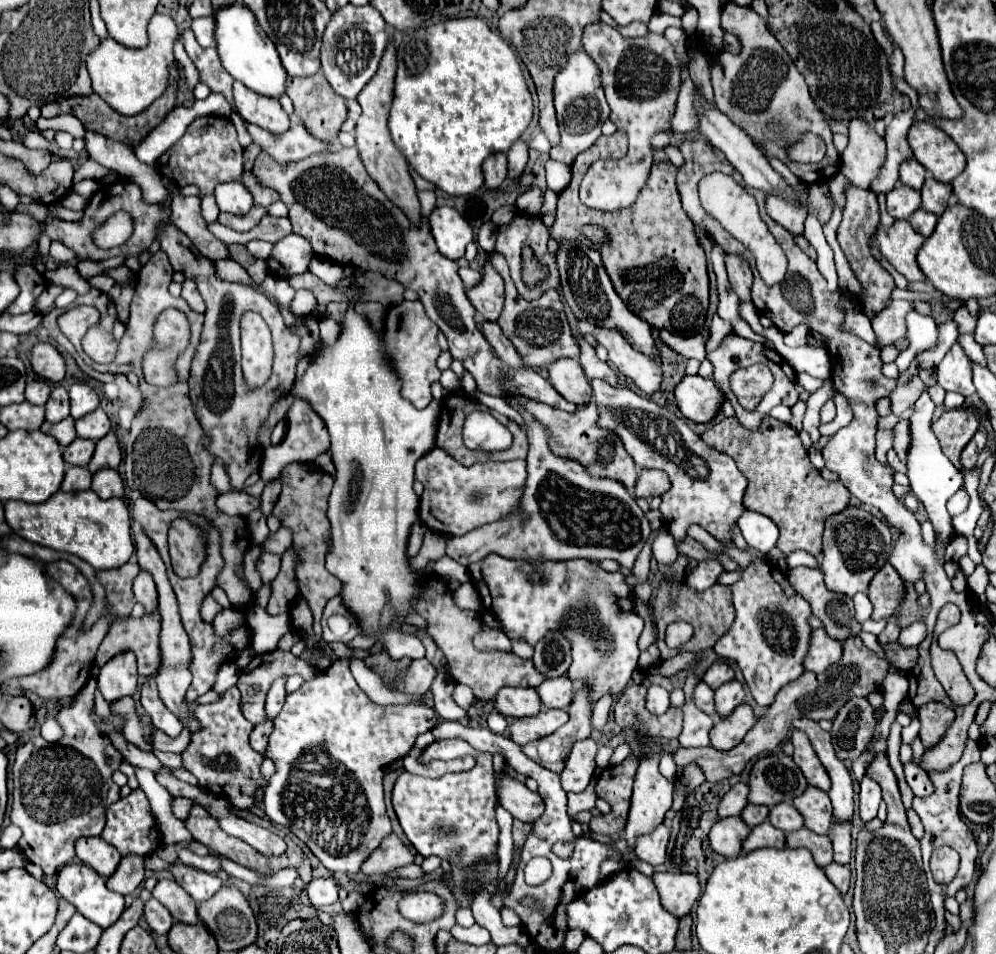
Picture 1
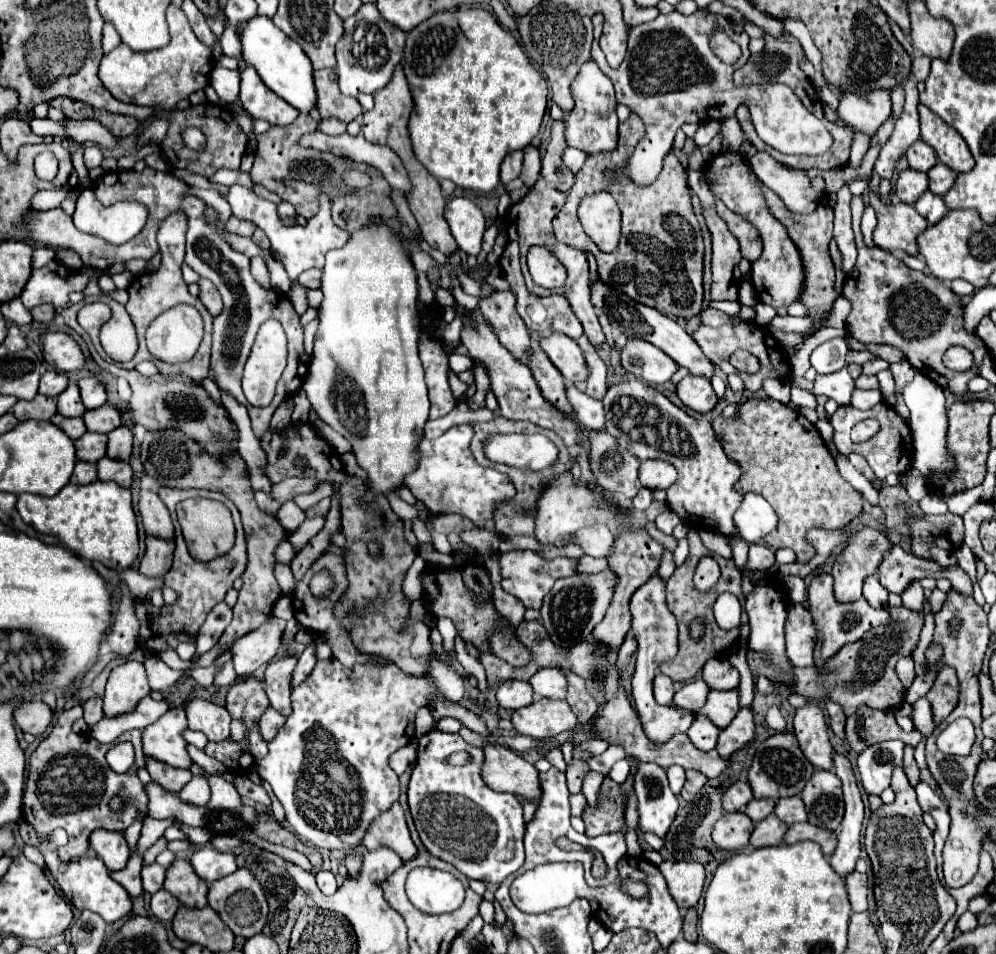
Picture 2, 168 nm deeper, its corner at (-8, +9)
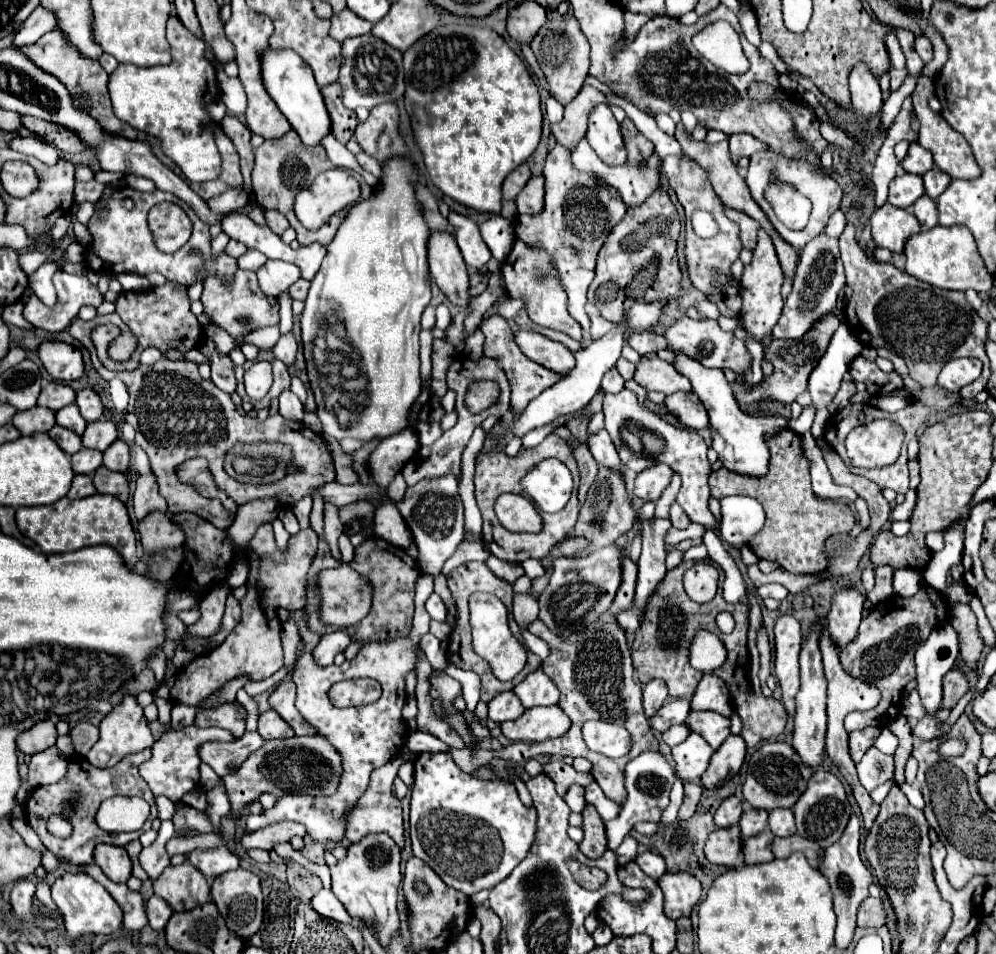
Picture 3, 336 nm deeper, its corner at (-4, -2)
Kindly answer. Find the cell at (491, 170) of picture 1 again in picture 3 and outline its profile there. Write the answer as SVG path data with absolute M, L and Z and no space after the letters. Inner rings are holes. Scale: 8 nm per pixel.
M520 164L514 172L510 172L502 184L502 196L506 200L514 200L518 192L526 186L526 180L530 178L530 168L526 164Z

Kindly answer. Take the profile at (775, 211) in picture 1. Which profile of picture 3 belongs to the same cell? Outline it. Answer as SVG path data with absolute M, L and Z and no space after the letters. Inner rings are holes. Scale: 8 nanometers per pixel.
M770 150L766 152L756 152L754 156L750 156L750 168L748 168L748 174L746 174L746 184L752 192L752 198L758 202L758 206L766 212L768 220L772 222L772 226L778 230L778 234L788 242L792 244L794 248L804 248L814 236L818 236L824 226L828 224L828 218L840 208L840 200L842 200L842 188L832 180L832 178L824 178L822 172L818 168L814 168L812 164L806 164L802 160L790 160L786 156L780 156L780 154L772 154ZM770 182L782 182L782 184L790 184L794 186L802 196L806 196L808 200L812 200L812 216L810 216L810 222L804 230L790 230L788 226L784 226L776 214L774 214L774 208L772 204L764 198L764 192L766 188L770 186Z

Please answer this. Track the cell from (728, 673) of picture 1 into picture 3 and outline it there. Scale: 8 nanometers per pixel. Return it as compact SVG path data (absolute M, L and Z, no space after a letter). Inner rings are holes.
M704 674L690 704L692 710L714 710L724 716L732 714L732 700L726 682L714 674Z

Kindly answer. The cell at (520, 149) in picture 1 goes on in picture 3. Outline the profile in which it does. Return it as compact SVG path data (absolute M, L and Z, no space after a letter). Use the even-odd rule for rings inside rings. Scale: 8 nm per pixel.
M532 174L530 180L526 182L524 190L516 196L518 212L520 214L538 214L542 210L542 200L544 200L544 176Z

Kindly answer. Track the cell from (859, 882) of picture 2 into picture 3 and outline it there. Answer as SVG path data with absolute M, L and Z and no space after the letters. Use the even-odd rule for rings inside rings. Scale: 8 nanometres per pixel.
M868 896L860 908L858 908L858 926L870 926L870 928L880 928L884 924L884 918L886 918L886 912L884 912L884 906L878 898L872 898Z

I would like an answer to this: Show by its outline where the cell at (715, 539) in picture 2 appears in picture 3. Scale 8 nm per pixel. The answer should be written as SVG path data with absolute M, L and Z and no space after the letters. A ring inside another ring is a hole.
M764 624L758 628L756 646L758 646L758 652L760 652L760 680L762 680L762 694L764 694L764 696L772 696L772 692L766 688L766 678L770 676L770 642L768 642L768 634L766 634Z

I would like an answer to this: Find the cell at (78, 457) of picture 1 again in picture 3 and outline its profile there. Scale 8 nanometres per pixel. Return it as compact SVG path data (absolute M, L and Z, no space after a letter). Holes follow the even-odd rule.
M80 448L76 454L70 456L70 460L76 474L92 474L98 466L102 466L102 452L92 448Z

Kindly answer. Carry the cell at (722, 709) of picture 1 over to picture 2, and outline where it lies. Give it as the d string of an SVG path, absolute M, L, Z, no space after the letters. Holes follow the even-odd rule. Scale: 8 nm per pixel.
M738 689L732 691L710 691L706 697L706 705L698 711L698 715L708 717L718 729L730 725L730 721L738 713Z

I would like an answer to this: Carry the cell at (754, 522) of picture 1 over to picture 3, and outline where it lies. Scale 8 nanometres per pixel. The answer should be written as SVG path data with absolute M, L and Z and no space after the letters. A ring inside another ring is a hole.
M726 496L722 504L722 526L720 536L736 548L750 544L750 540L764 526L764 508L750 496Z

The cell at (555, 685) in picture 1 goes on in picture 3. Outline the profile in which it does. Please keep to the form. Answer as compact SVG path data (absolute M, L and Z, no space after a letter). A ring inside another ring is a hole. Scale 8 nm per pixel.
M538 668L536 672L528 674L524 682L520 682L514 688L514 694L520 698L524 708L534 708L534 706L554 706L560 700L560 690L556 684Z

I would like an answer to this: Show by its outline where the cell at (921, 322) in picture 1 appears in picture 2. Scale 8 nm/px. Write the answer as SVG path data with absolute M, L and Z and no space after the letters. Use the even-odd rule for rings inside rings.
M889 369L883 370L877 374L877 379L880 385L881 391L887 398L887 403L894 407L897 404L897 398L895 396L895 381L893 375Z

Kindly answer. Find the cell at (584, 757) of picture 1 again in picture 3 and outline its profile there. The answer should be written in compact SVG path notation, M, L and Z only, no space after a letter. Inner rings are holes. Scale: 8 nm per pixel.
M570 786L566 796L564 796L564 800L566 800L566 804L570 806L572 812L582 812L582 808L586 804L586 800L584 800L584 788L582 786Z

